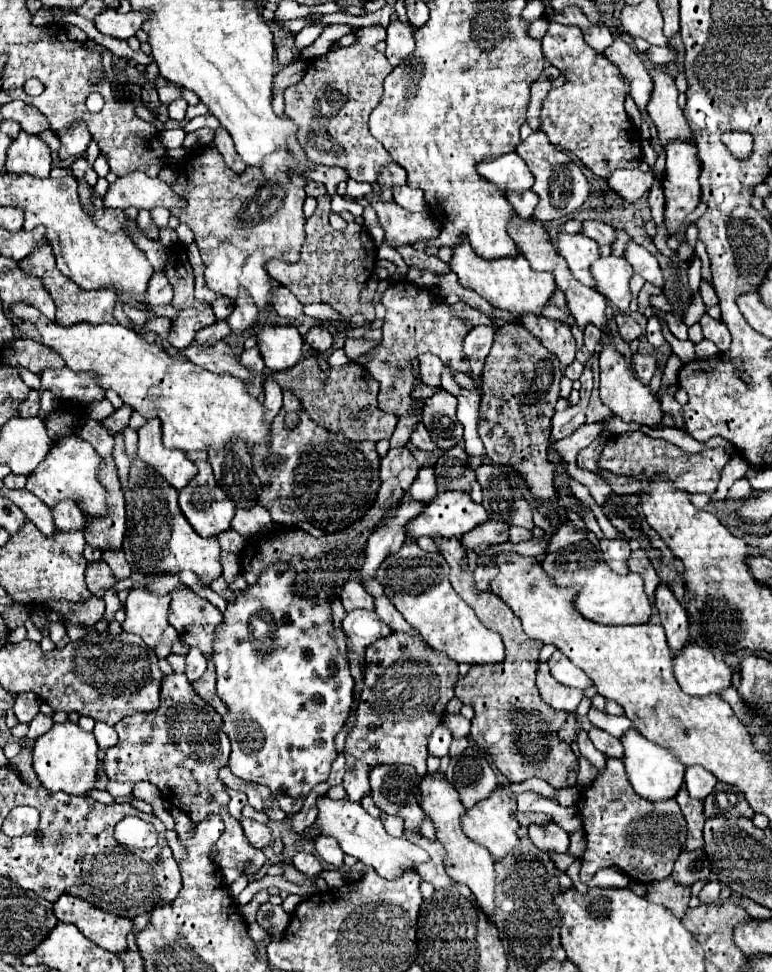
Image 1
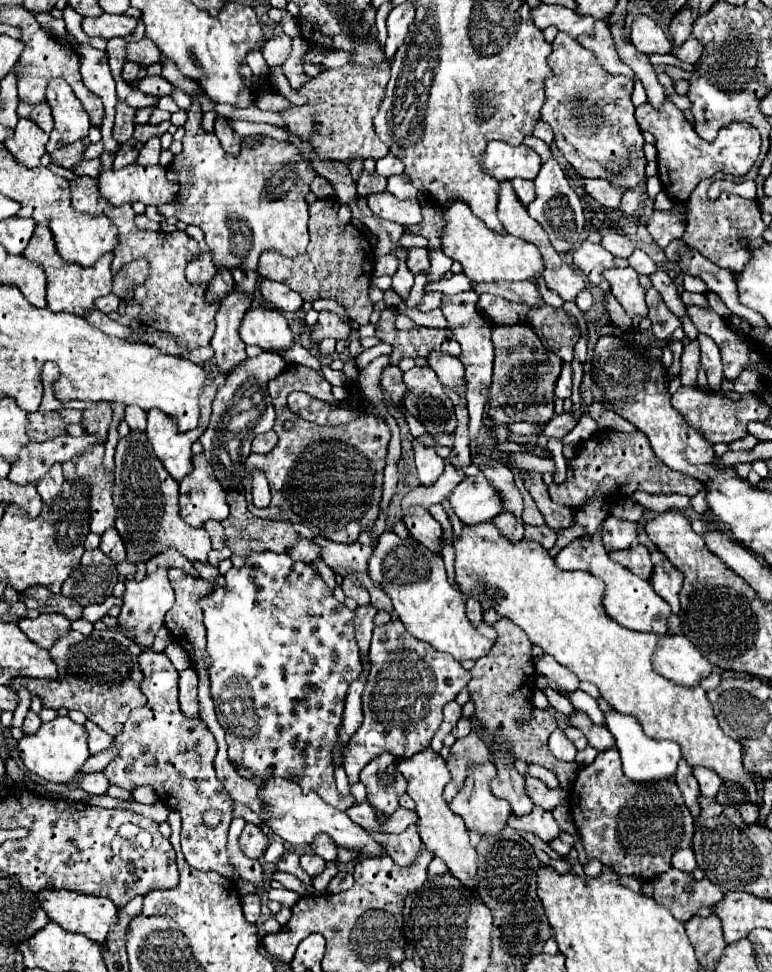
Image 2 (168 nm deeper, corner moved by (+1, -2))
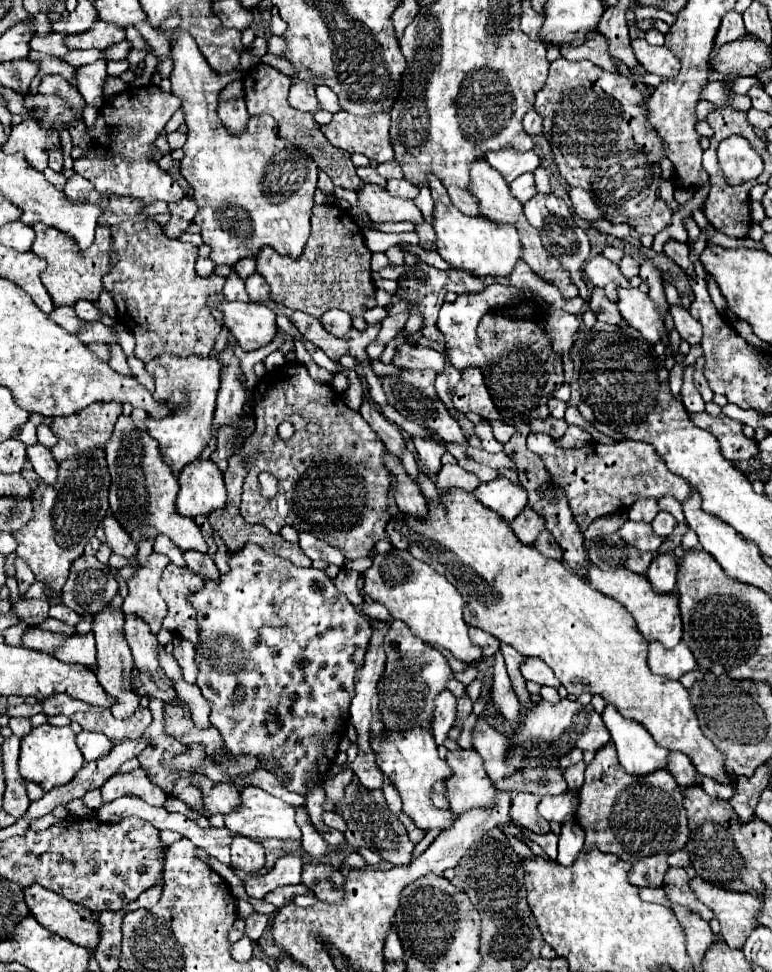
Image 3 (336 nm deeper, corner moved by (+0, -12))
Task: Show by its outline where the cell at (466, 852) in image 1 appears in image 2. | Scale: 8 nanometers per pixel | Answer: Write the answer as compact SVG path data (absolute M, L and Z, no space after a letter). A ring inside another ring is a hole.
M425 748L423 752L413 754L405 760L397 760L397 770L405 776L407 794L415 802L415 812L419 816L417 828L419 828L419 836L421 836L425 848L435 852L435 856L447 864L449 872L455 878L459 878L467 888L473 888L477 882L475 848L469 842L469 832L465 830L465 822L461 820L461 816L457 816L449 810L449 804L441 796L445 784L451 780L449 770L445 766L445 760L437 752L433 752L431 748Z

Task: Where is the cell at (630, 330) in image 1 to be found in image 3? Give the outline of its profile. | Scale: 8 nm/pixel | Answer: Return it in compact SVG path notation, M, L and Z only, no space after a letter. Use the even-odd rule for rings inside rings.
M594 288L592 292L592 298L590 298L590 310L596 314L596 318L600 322L606 322L606 324L620 324L622 322L622 316L618 312L618 306L616 302L610 302L604 294L604 290L598 290Z

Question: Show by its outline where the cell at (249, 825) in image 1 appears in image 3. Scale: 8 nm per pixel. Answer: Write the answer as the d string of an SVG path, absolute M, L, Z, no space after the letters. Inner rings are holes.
M252 838L232 840L232 866L246 874L256 874L265 865L265 851L260 842Z

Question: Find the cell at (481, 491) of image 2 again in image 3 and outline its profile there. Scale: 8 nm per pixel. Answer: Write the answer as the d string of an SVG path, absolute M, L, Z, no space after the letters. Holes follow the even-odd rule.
M506 478L482 482L472 494L478 502L494 510L506 522L512 522L526 508L526 490Z

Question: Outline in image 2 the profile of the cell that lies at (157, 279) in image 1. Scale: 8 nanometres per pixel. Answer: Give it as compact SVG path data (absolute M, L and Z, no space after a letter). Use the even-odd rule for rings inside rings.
M109 294L109 296L105 296L105 298L97 298L97 310L109 314L109 312L117 310L119 302L121 302L121 298L115 296L115 294Z

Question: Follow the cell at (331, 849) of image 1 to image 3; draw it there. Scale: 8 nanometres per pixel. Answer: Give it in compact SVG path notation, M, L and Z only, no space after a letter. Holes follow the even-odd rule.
M302 822L302 850L314 860L320 860L330 852L326 840L318 834L318 830L314 830L314 826L306 826L306 822Z

